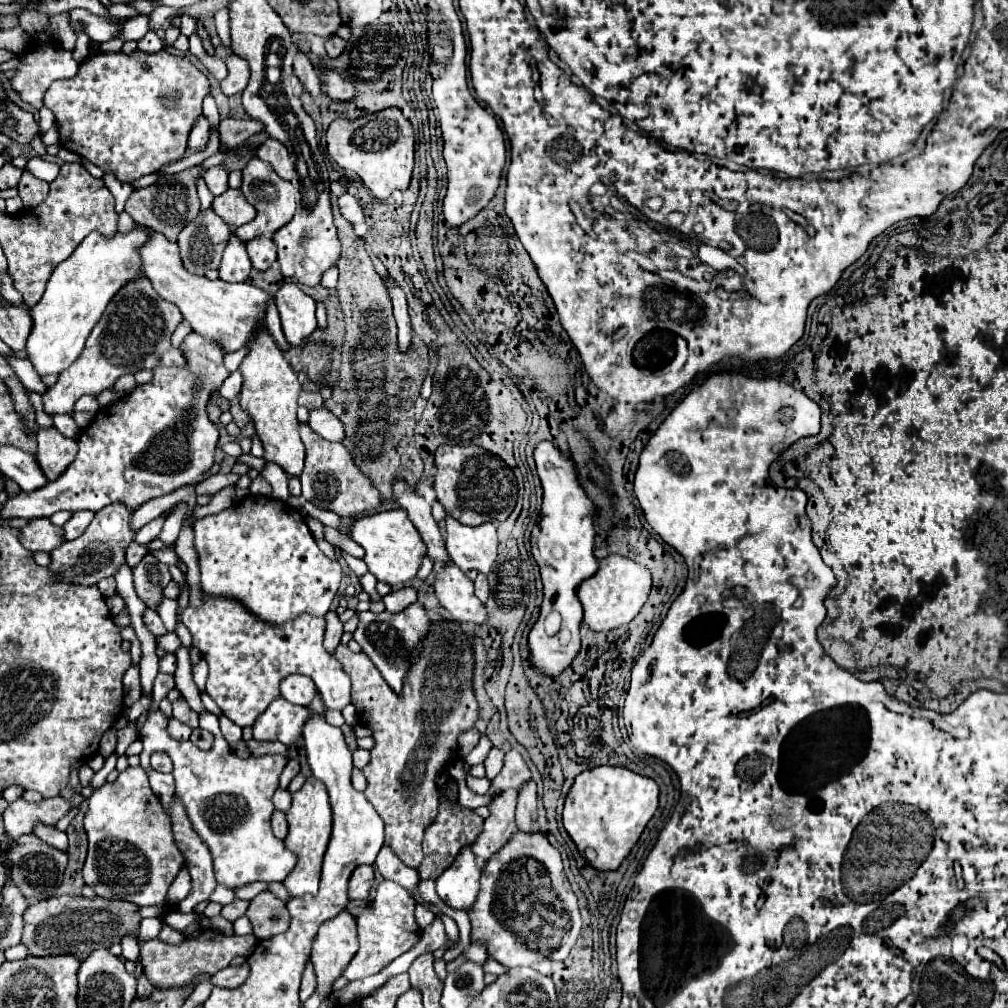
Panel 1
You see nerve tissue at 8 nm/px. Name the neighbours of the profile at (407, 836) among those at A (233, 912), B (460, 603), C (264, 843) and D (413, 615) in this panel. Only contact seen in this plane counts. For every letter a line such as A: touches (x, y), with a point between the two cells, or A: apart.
A: apart
B: touches (456, 621)
C: apart
D: touches (406, 671)

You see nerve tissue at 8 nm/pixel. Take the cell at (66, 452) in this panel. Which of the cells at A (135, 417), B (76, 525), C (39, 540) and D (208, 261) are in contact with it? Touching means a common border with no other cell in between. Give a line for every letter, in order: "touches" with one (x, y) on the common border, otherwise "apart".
A: touches (68, 465)
B: apart
C: apart
D: apart

